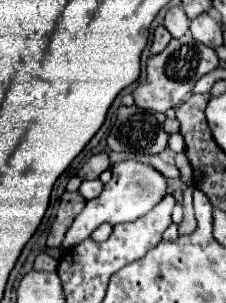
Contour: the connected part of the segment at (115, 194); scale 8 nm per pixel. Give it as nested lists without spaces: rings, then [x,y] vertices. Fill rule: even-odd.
[[[125,160],[125,162],[113,164],[111,170],[113,170],[113,178],[109,180],[109,184],[105,184],[103,192],[97,198],[93,198],[85,204],[83,212],[79,212],[79,216],[67,230],[61,244],[64,249],[73,248],[85,238],[89,238],[91,232],[97,226],[101,226],[103,222],[109,222],[111,226],[115,226],[121,222],[137,220],[139,216],[147,214],[165,196],[165,176],[147,164],[141,164],[137,160]]]

